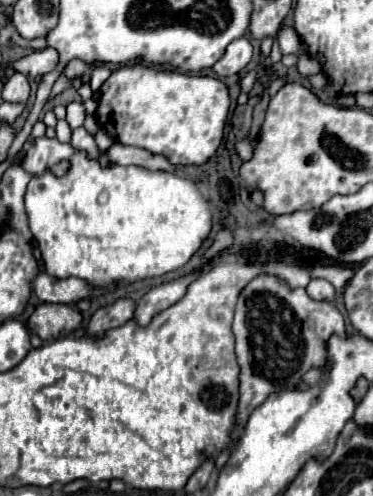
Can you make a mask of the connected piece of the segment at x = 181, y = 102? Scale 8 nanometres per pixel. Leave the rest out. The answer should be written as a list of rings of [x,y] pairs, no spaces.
[[[133,65],[115,71],[101,87],[97,121],[117,143],[159,153],[173,165],[203,165],[223,141],[227,113],[229,91],[219,79]]]

